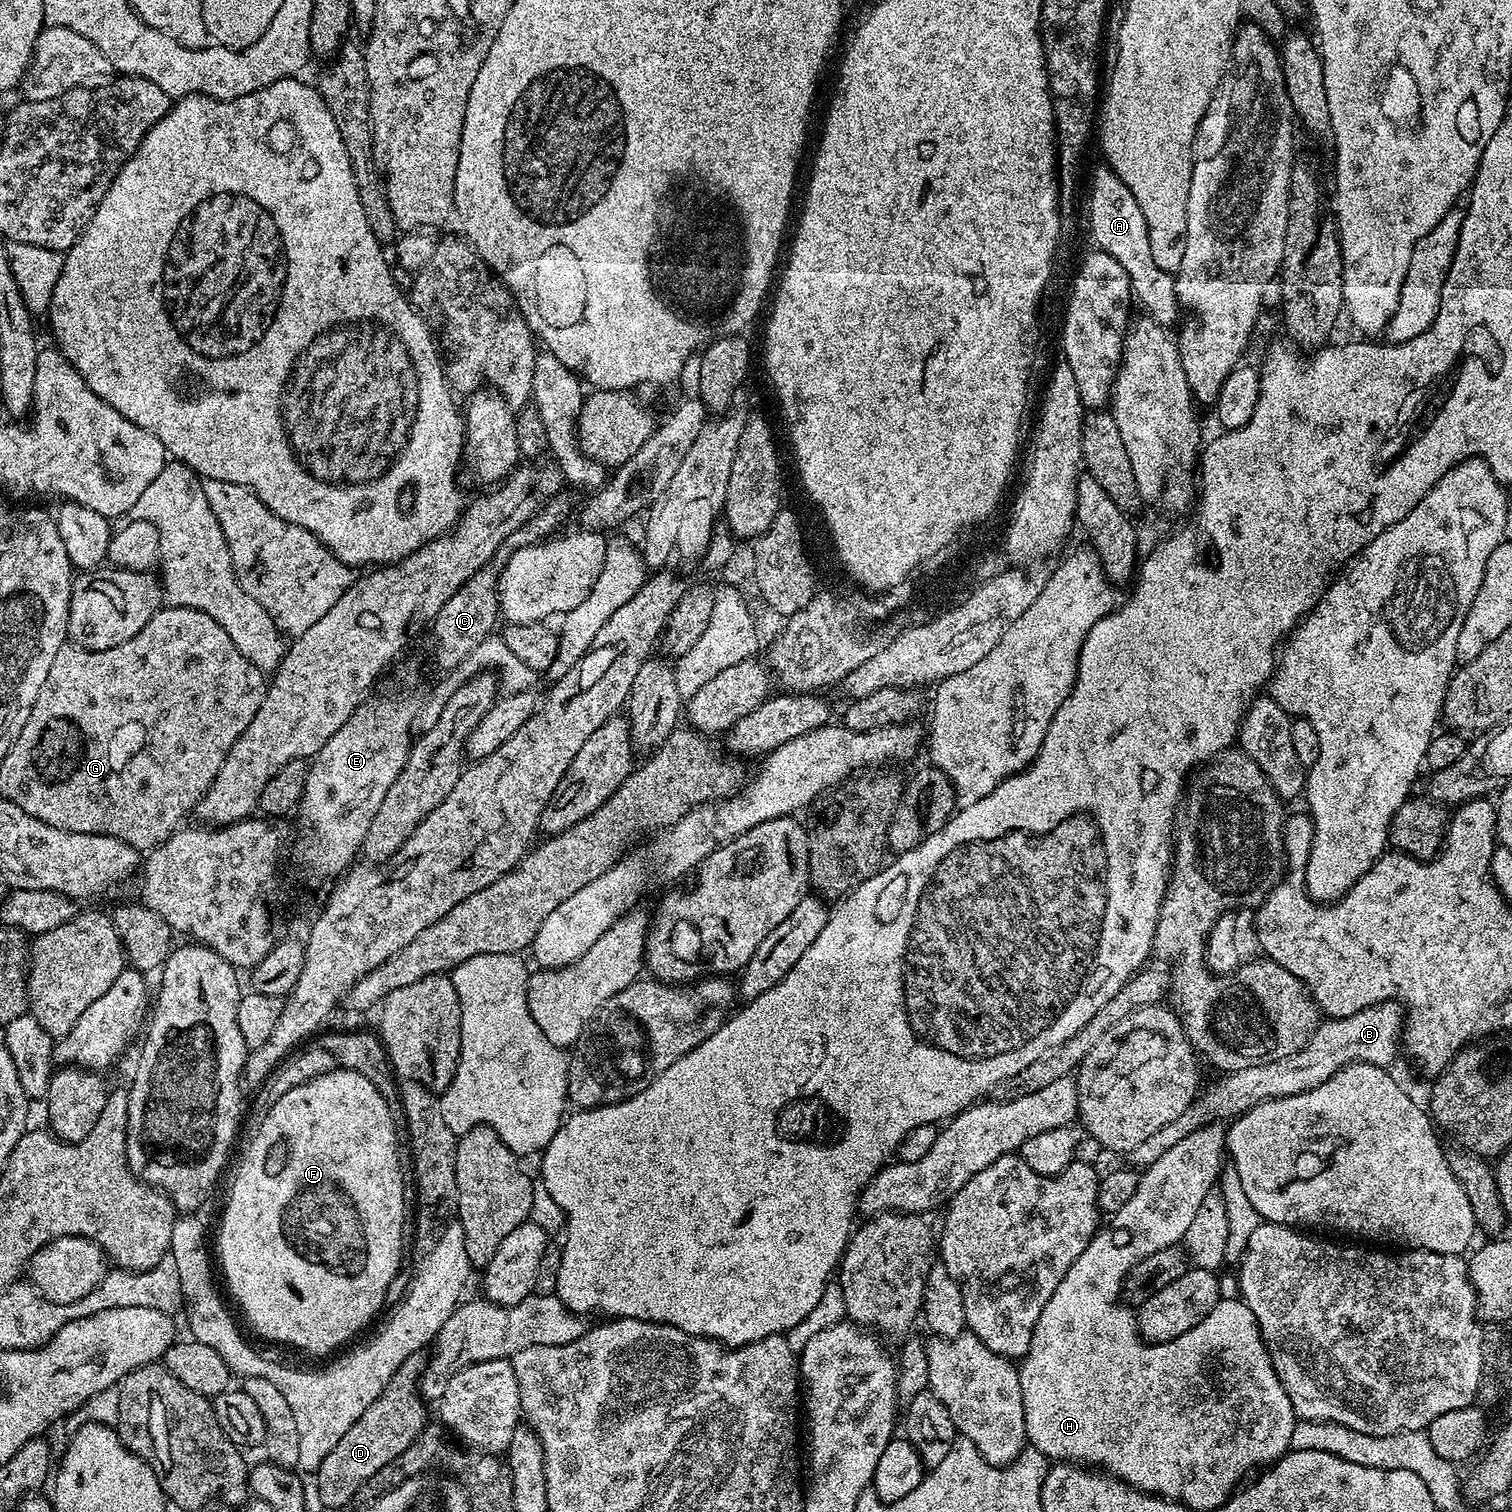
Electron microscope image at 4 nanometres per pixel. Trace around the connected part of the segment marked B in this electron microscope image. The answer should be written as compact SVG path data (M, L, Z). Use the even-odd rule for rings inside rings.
M1385 1000L1374 1006L1360 1008L1350 1015L1323 1019L1302 1050L1261 1066L1250 1066L1221 1075L1174 1122L1168 1122L1155 1134L1128 1154L1129 1163L1137 1169L1152 1165L1175 1143L1208 1124L1233 1119L1248 1112L1262 1101L1306 1093L1326 1082L1348 1064L1363 1063L1391 1067L1400 1052L1405 1011L1399 1001Z

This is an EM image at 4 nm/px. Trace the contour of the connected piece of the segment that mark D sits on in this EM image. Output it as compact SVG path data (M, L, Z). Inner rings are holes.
M417 1354L406 1358L402 1366L385 1383L384 1389L375 1400L367 1401L366 1411L362 1413L362 1418L346 1430L346 1435L326 1458L322 1458L319 1468L314 1473L314 1487L320 1494L320 1498L333 1510L339 1510L343 1504L348 1504L353 1499L359 1497L360 1487L363 1486L386 1462L394 1462L414 1438L429 1423L429 1405L426 1403L420 1390L420 1377L424 1375L426 1360L423 1355ZM382 1414L390 1415L390 1421L377 1424L376 1419Z

